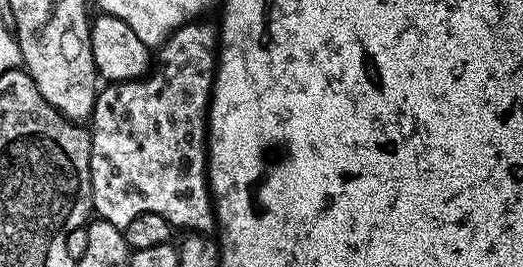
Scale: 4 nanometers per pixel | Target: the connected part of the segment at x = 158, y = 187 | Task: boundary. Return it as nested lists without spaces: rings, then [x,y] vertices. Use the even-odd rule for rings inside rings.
[[[196,20],[193,22],[188,22],[187,25],[180,28],[180,30],[175,30],[172,32],[172,34],[168,34],[166,42],[164,42],[162,46],[158,47],[157,50],[157,54],[159,54],[159,63],[157,63],[156,66],[154,63],[153,69],[150,72],[144,74],[143,77],[131,78],[128,80],[128,82],[113,82],[104,85],[104,90],[102,87],[102,89],[96,93],[95,107],[93,108],[93,112],[91,113],[91,117],[89,119],[89,129],[91,131],[91,204],[94,213],[98,215],[98,217],[104,218],[104,220],[106,220],[106,222],[109,224],[113,224],[114,226],[122,228],[129,224],[129,220],[133,220],[133,216],[141,216],[141,212],[157,212],[161,216],[165,216],[165,220],[169,220],[172,227],[179,228],[179,226],[184,226],[182,229],[187,232],[210,235],[212,231],[216,229],[217,223],[215,220],[215,207],[211,201],[211,191],[207,184],[207,108],[211,104],[211,89],[215,83],[215,64],[217,61],[219,35],[217,33],[216,27],[212,25],[212,23],[210,26],[209,23],[203,21],[204,20]]]

